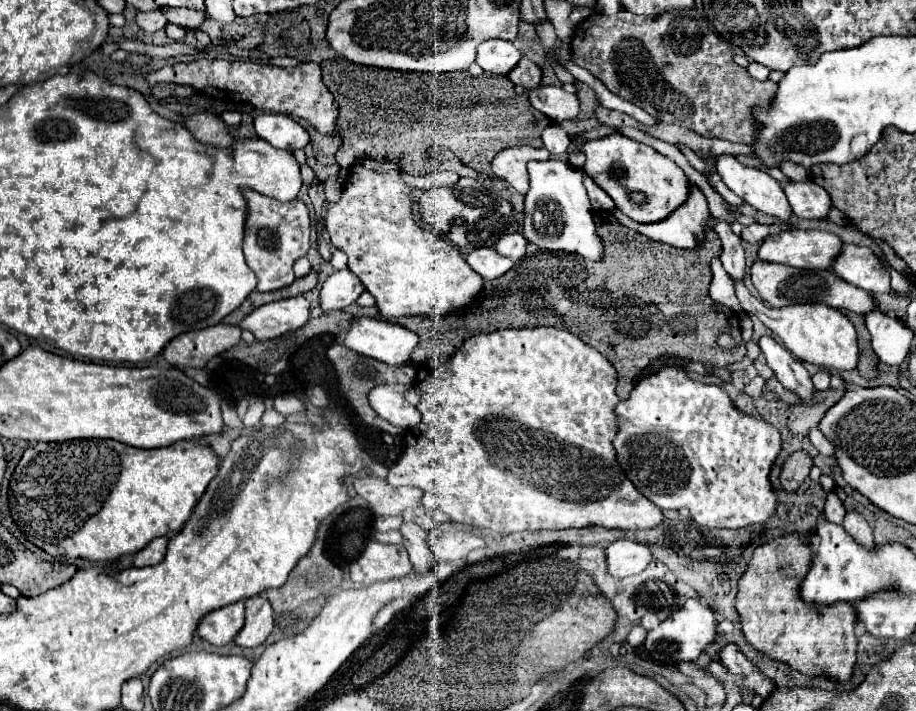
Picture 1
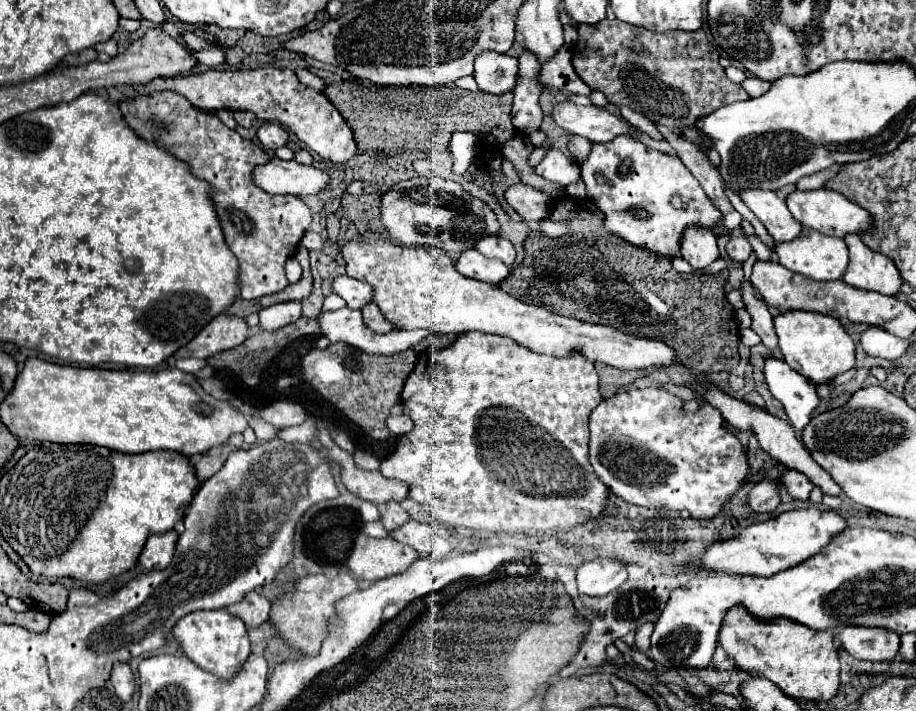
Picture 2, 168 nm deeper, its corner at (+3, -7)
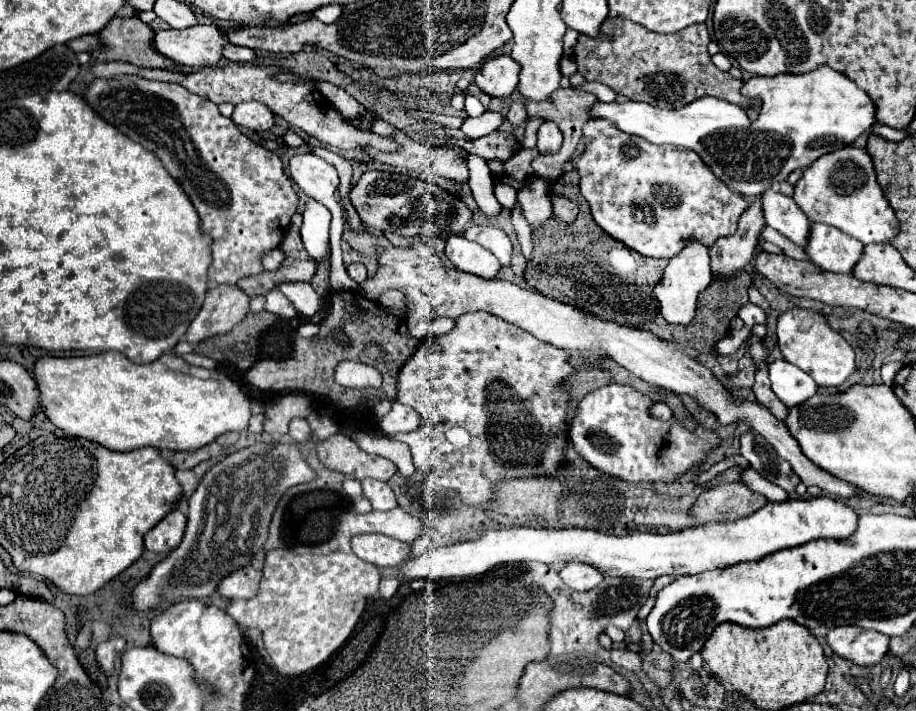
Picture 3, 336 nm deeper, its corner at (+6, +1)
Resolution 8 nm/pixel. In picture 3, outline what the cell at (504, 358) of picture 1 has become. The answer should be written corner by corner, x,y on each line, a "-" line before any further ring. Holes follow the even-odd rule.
474,311
474,313
466,313
460,315
456,319
456,327
440,337
428,337
420,343
420,347
416,349
416,353
404,363
404,367
400,369
398,375
398,401
404,405
410,405
412,409
416,409
420,413
420,427
412,433
400,433
394,435
394,439
408,443
410,451
412,451
412,459
416,469
420,469
422,473
434,473
436,475
436,485
440,487
448,487
452,491
456,491
464,503
468,505
476,505
476,503
488,503
496,497
496,485
502,479
516,479
516,477
538,477
538,475
554,475
560,477
562,475
562,463
564,463
564,447
566,441
562,437
562,427
564,427
564,417
568,411
568,399
570,395
566,391
560,389
562,379
572,373
572,365
568,363
568,355
562,349
556,349
554,345
542,343
536,337
532,337
528,331
496,317
490,315
486,311

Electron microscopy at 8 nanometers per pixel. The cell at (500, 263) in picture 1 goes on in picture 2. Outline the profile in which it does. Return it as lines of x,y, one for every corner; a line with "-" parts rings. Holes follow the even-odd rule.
475,249
465,251
459,257
457,269
465,277
471,277
471,279
477,279
477,281
485,281
489,285
499,285
509,275
509,269
499,259
489,259
489,257
481,255

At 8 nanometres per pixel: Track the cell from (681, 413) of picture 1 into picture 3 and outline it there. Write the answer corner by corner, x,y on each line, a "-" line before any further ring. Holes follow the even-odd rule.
608,385
588,393
576,407
568,435
578,451
592,467
602,473
638,483
660,481
672,483
692,465
706,459
708,451
718,447
718,437
698,425
696,433
684,431
674,417
666,423
652,419
648,409
654,401
642,391
626,385

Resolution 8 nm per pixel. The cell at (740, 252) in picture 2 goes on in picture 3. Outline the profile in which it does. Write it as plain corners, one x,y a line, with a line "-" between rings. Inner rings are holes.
754,201
748,211
740,217
740,231
730,237
720,237
710,247
710,269
712,275
722,275
718,279
732,279
734,273
750,265
754,251
758,247
758,237
764,227
762,205

